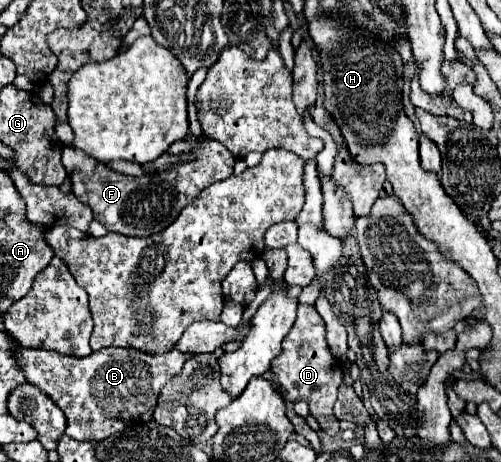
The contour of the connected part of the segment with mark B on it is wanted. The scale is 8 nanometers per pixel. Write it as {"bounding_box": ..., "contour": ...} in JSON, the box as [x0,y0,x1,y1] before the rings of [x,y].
{"bounding_box":[17,346,185,442],"contour":[[[19,346],[17,358],[27,380],[65,412],[65,434],[79,442],[97,442],[121,432],[121,424],[151,420],[163,384],[175,378],[185,364],[179,350],[147,354],[135,348],[103,348],[87,358],[71,358],[51,350]]]}

